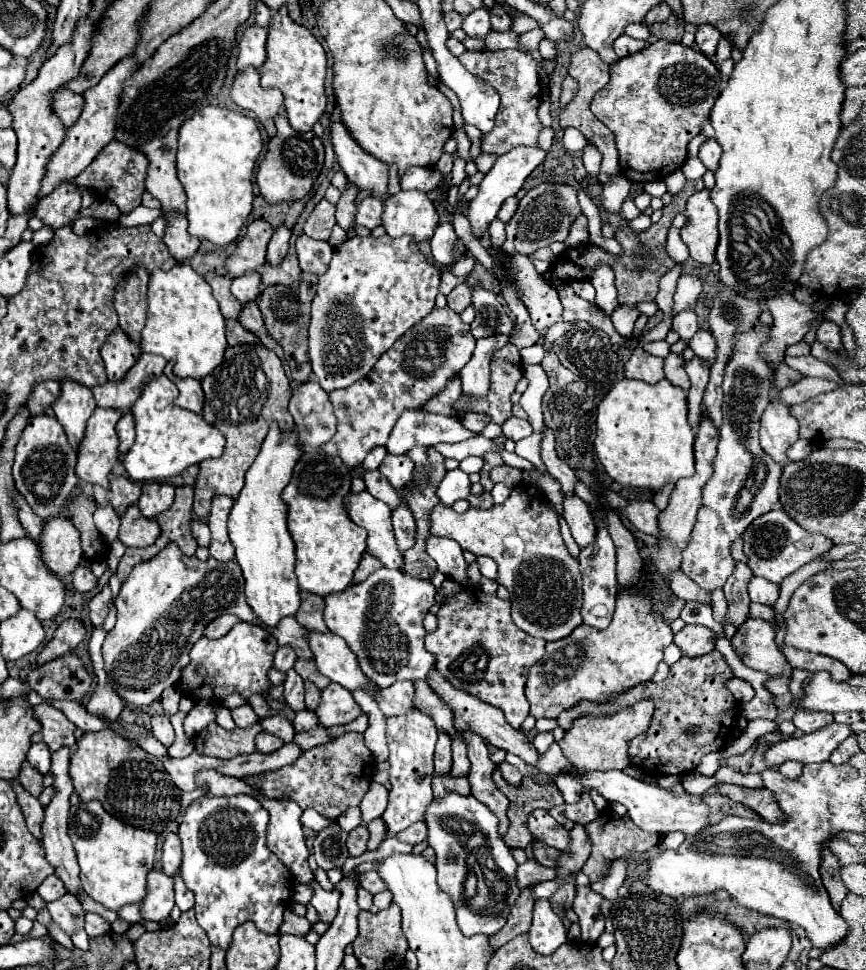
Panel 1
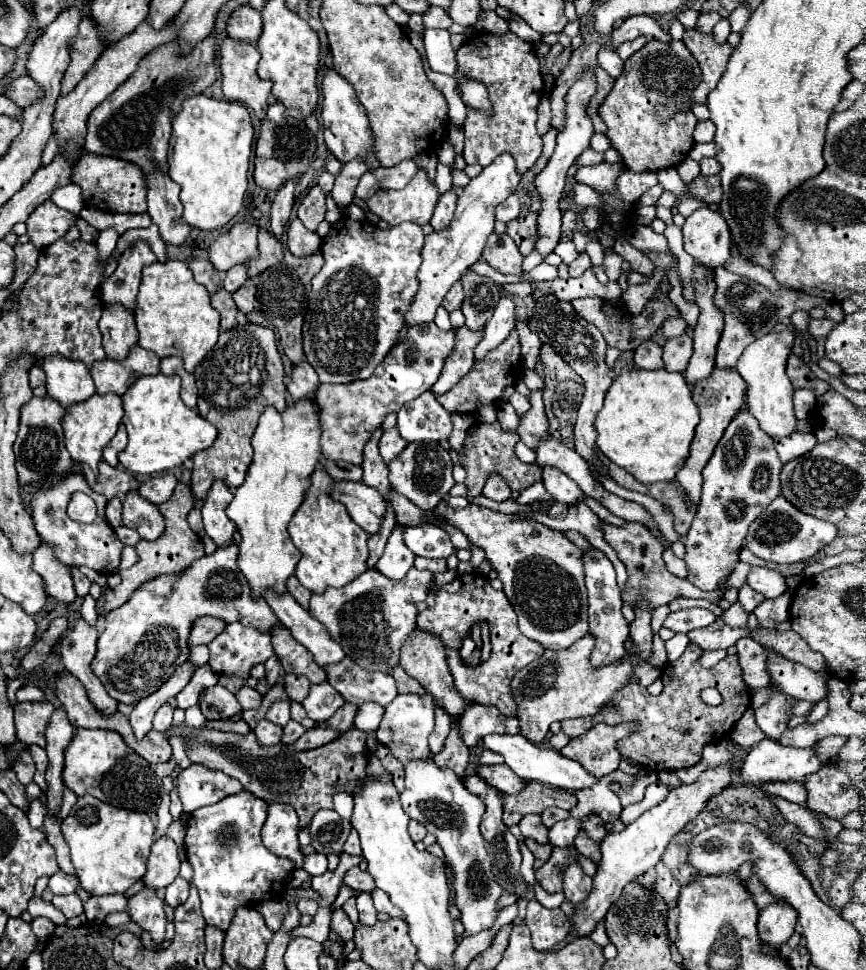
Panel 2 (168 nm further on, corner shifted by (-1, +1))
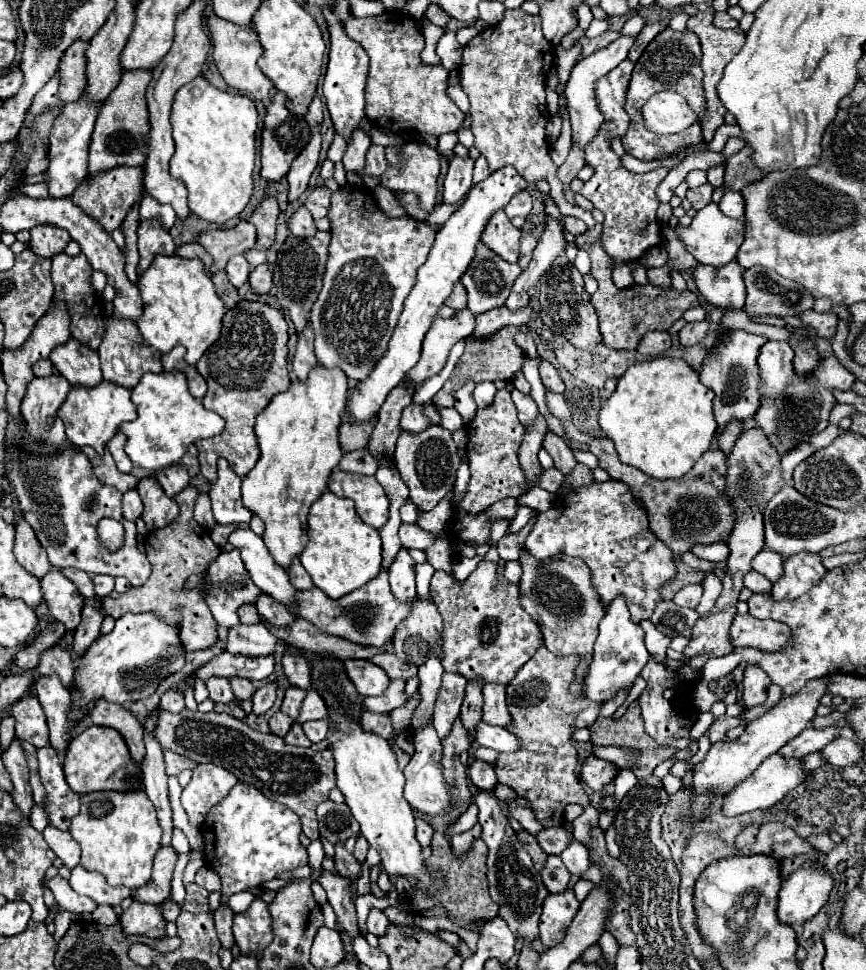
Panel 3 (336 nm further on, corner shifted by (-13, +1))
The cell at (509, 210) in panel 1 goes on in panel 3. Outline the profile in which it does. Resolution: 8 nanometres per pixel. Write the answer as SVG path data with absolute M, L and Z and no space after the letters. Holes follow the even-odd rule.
M526 190L518 192L518 194L506 204L506 208L504 208L504 212L506 212L508 218L514 218L514 216L528 216L530 210L532 210L532 196L530 196Z

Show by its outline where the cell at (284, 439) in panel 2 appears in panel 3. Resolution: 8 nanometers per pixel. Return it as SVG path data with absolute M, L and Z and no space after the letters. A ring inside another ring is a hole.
M318 364L306 380L292 380L290 388L276 394L256 418L254 432L262 454L242 482L242 500L264 520L264 544L282 568L288 568L306 546L308 510L326 490L328 476L342 458L338 426L348 398L346 384L348 378L340 368L326 370Z

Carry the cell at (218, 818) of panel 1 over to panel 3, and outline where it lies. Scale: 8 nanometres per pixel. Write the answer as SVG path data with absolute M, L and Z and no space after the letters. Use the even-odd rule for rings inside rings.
M238 782L224 800L220 800L216 806L210 808L206 822L202 824L202 838L204 838L204 852L206 852L206 864L212 866L222 880L222 900L228 902L228 896L234 892L258 888L262 882L276 878L278 872L294 870L298 866L308 864L308 852L300 844L298 836L302 834L298 816L286 808L284 804L278 804L270 798L266 798L258 788L252 784Z

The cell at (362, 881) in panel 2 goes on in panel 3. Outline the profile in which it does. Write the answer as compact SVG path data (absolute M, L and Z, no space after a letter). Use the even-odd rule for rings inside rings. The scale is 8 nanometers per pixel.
M344 842L334 844L334 864L336 864L336 870L342 876L350 876L350 880L356 880L360 876L360 864L354 860L352 852L344 848Z

